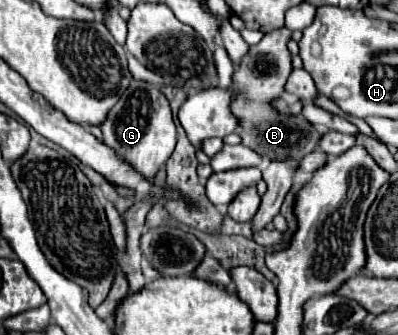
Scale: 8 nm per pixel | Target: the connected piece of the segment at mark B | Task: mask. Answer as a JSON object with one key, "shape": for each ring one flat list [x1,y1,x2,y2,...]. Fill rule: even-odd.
{"shape":[[282,27,274,33,266,33,258,45,250,47,250,53,242,59,240,67,234,73,236,97,232,103,232,111,236,117,240,117,242,145,254,149,256,153,260,153,266,159,300,161,304,155,314,151,314,147,318,145,318,141,326,129,312,127,308,121,304,121,300,117,288,119,288,115,278,115,268,105,274,97,284,93,284,83,292,71,290,51,286,47,290,39,292,39,292,31]]}

